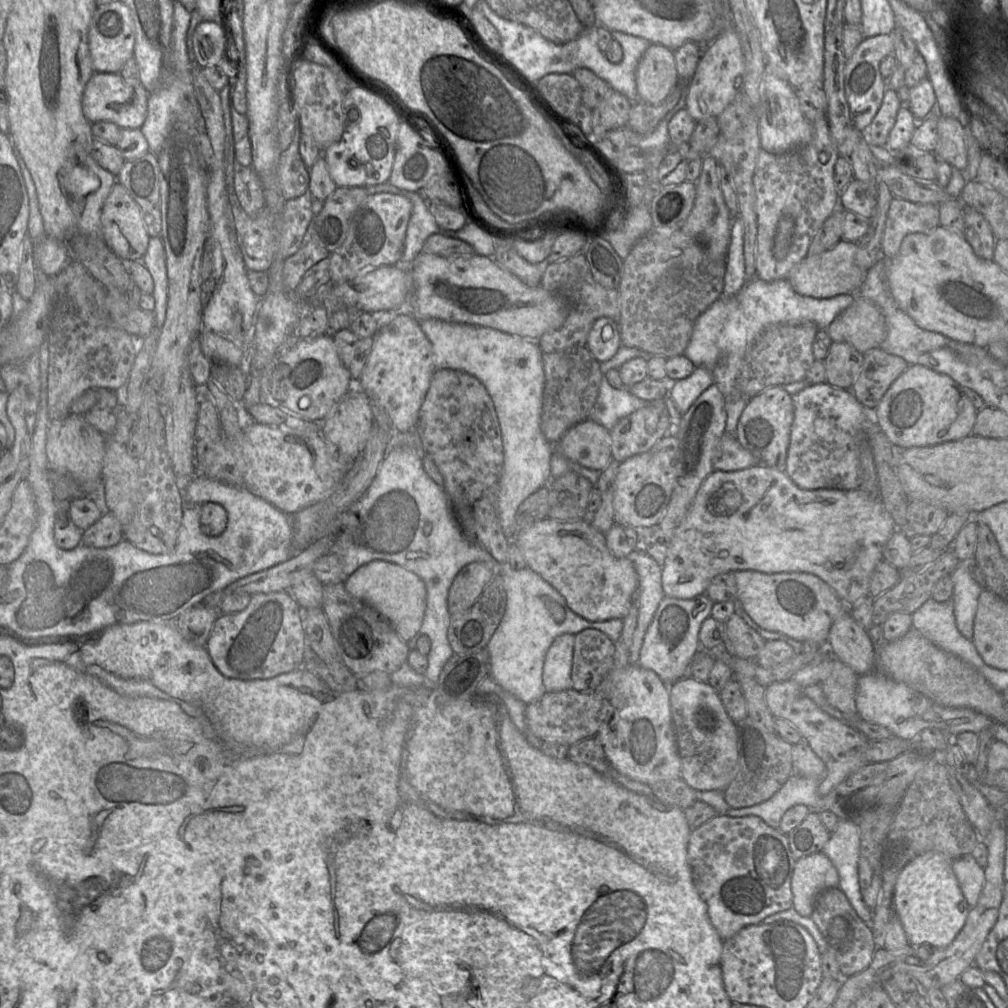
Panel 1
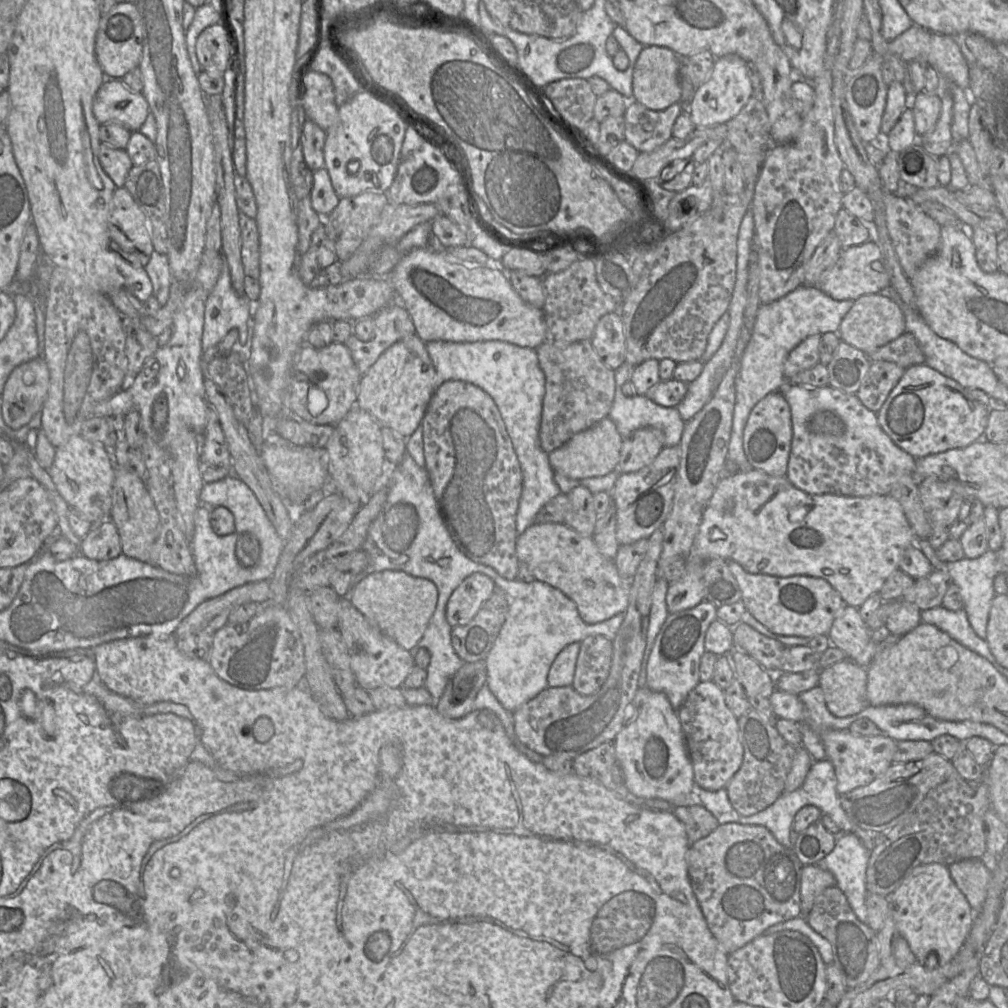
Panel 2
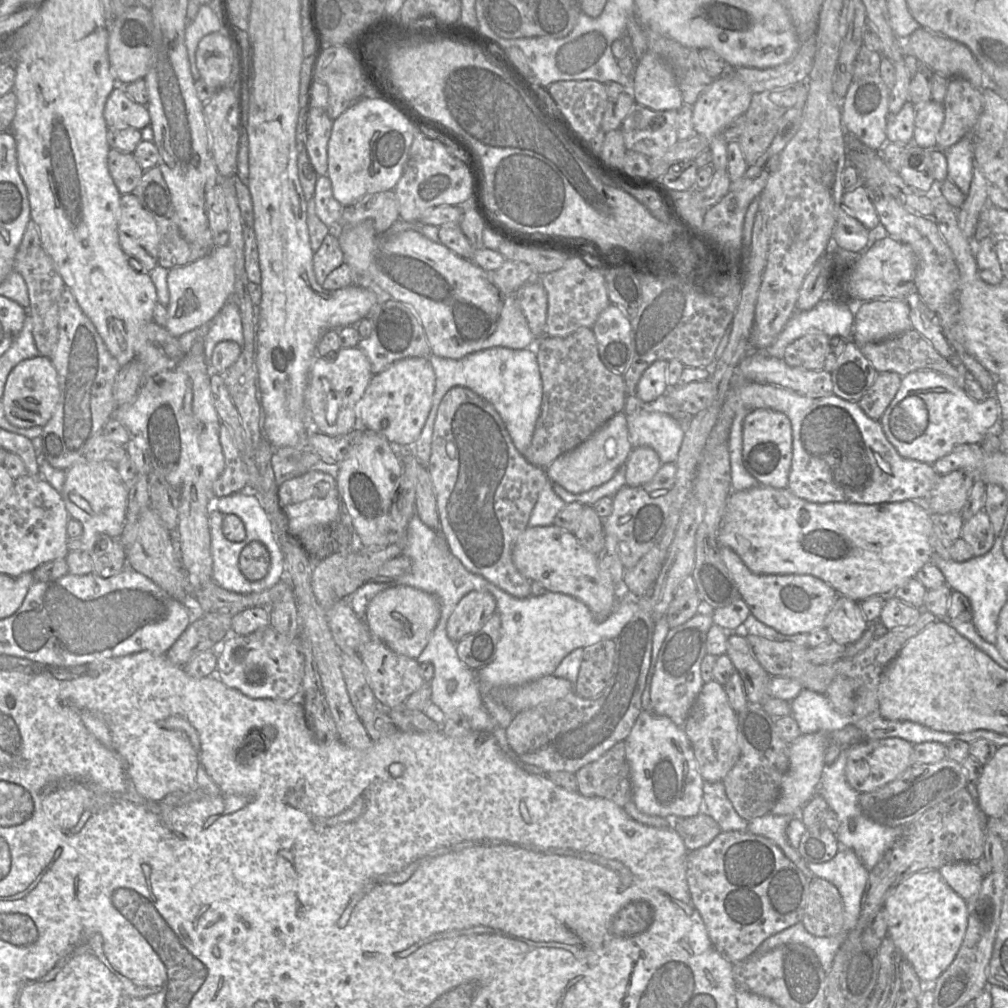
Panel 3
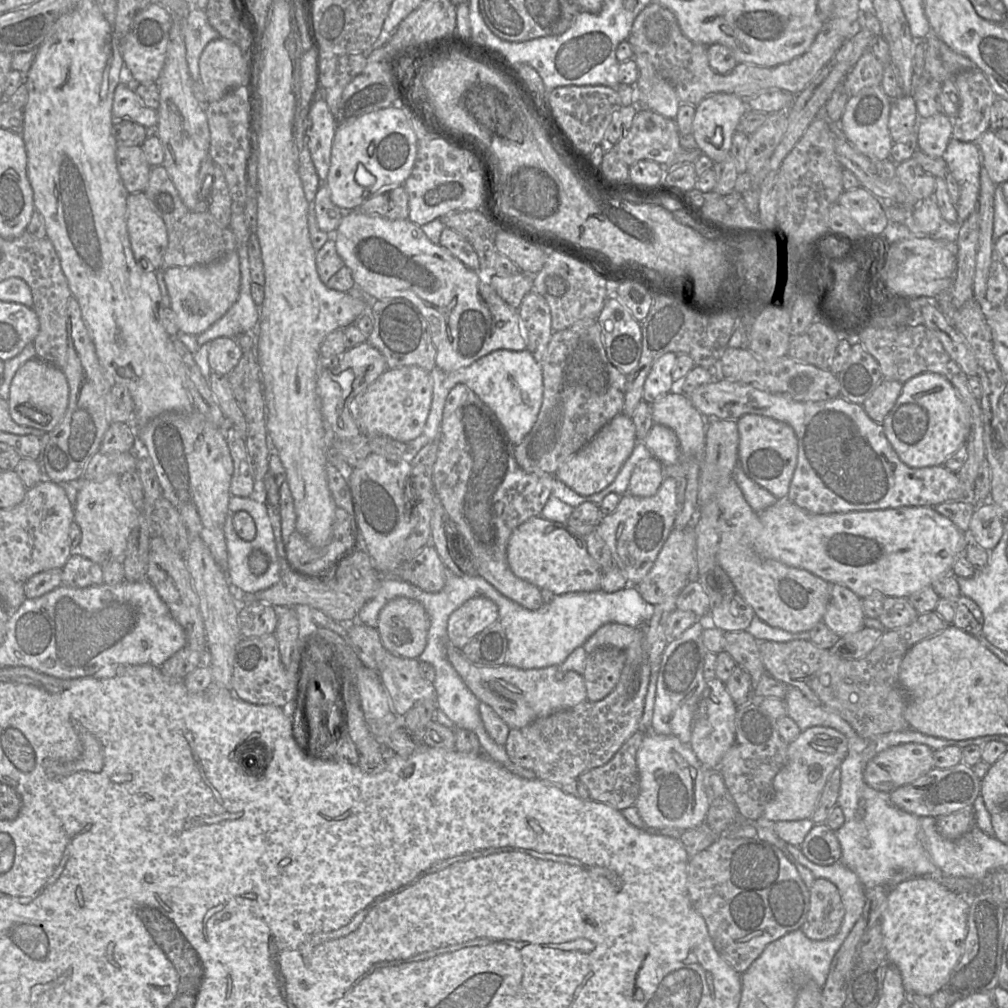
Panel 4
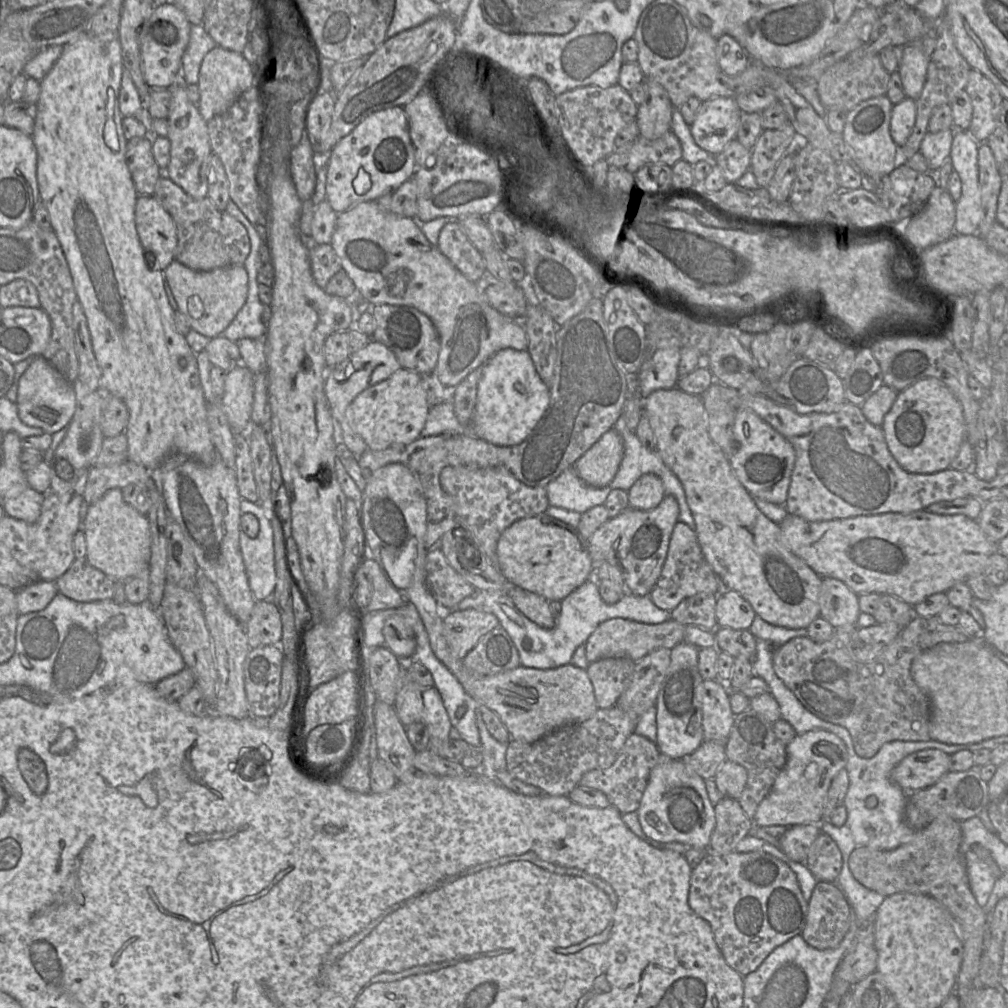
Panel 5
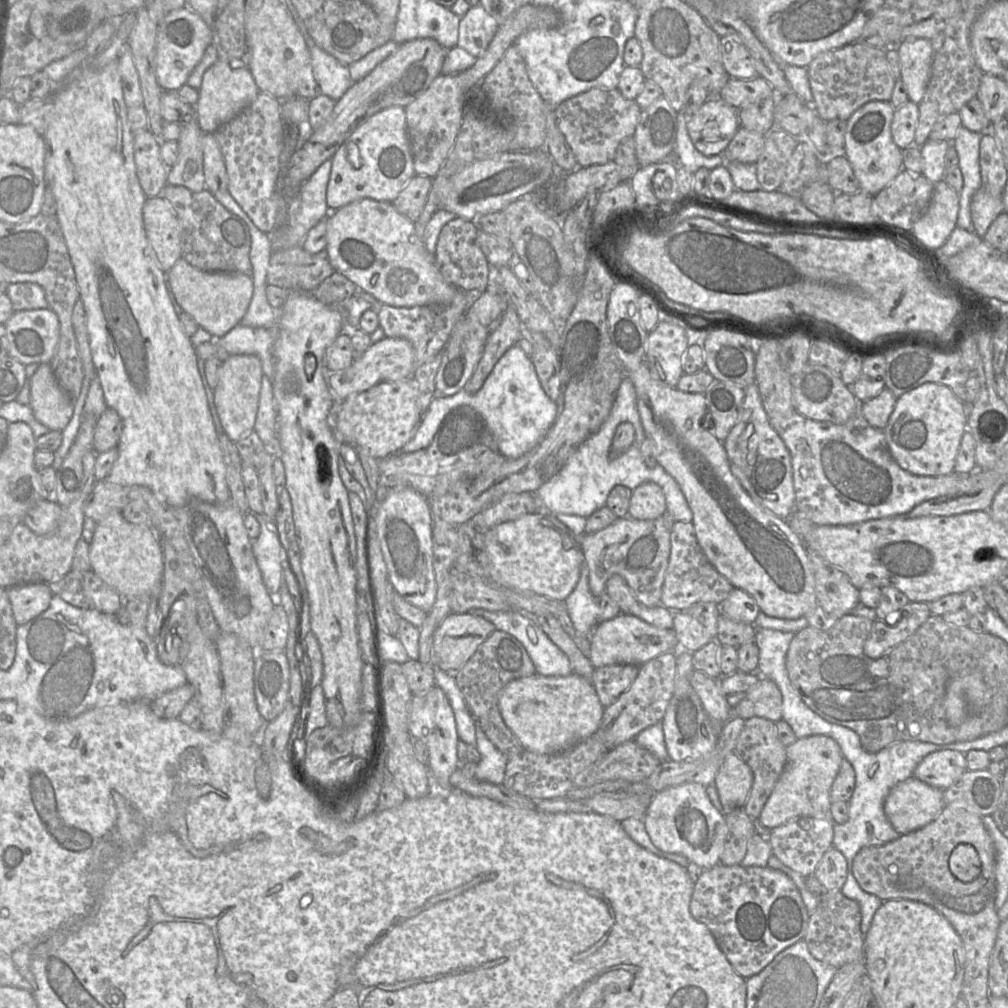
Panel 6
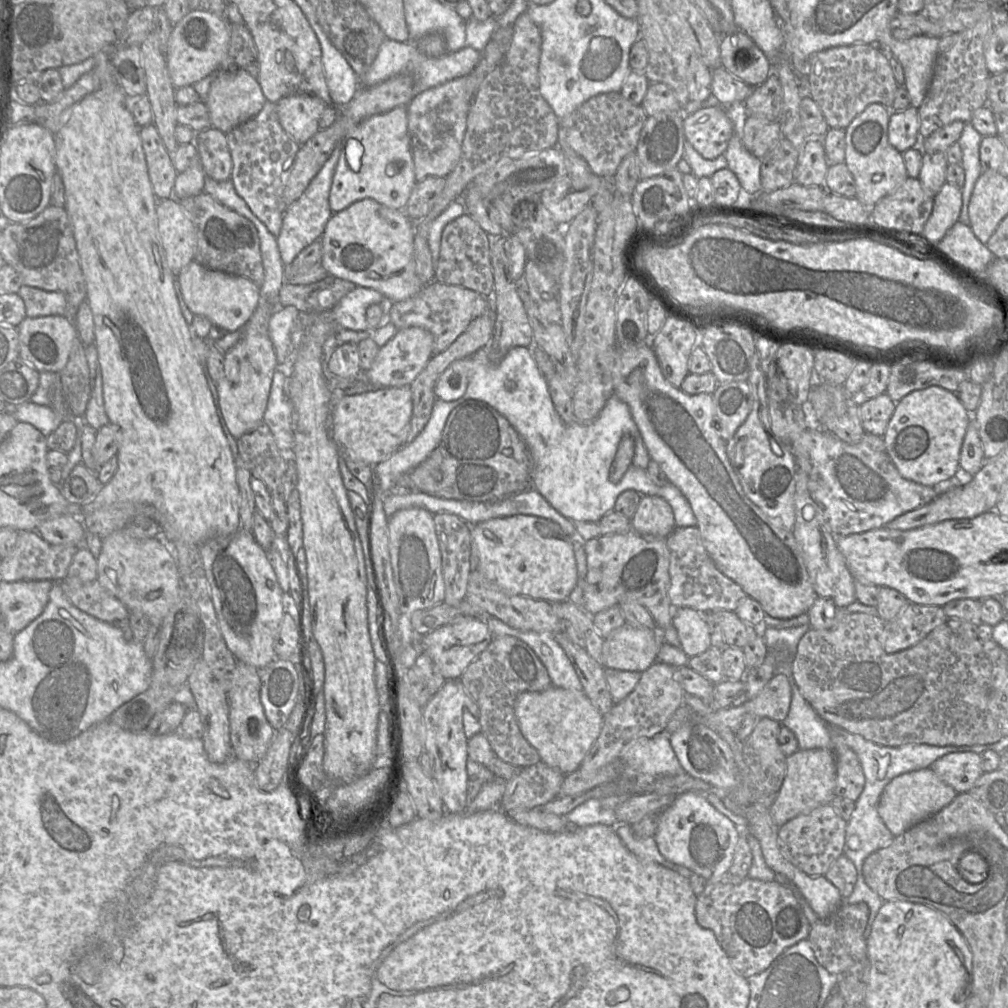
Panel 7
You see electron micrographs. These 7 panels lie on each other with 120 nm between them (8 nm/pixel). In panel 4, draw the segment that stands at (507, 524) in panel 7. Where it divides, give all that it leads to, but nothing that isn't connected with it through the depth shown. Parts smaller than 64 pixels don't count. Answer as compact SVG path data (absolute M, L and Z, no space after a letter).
M541 515L528 519L512 532L507 561L517 577L556 596L600 590L602 572L589 555L585 538L566 523L553 522Z

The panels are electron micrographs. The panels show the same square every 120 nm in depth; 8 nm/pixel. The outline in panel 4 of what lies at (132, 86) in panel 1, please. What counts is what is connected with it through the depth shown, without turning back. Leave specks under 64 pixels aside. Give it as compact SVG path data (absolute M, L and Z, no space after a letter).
M119 83L114 92L112 105L112 117L114 122L130 120L145 127L154 129L158 123L158 115L155 109L146 107L134 87Z

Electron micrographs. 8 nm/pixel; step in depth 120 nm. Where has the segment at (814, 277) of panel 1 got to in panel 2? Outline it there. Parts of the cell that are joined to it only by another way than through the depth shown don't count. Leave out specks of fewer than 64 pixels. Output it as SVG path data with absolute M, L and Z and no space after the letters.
M873 241L842 250L837 262L828 269L815 287L835 300L857 300L869 294L882 293L890 287L890 276L880 247Z

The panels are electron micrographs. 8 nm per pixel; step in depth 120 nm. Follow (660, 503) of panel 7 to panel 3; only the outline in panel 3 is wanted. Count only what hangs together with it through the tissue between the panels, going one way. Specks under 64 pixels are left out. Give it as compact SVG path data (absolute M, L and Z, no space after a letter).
M649 446L634 447L625 462L626 484L642 486L655 476L662 465L657 452Z

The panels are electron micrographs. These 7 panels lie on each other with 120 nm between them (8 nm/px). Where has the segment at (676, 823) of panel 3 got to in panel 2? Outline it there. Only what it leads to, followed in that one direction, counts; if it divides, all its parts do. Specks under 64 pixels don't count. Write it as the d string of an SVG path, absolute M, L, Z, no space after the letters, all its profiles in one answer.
M698 802L672 807L672 812L684 824L689 844L706 837L719 825L717 819Z

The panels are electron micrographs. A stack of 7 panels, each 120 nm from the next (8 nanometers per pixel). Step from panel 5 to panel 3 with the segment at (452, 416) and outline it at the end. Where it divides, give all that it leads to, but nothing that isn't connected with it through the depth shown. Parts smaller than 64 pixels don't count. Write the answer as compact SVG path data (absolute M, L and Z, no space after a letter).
M496 346L468 354L461 359L443 358L435 354L431 354L428 359L436 376L432 407L419 438L407 452L413 453L418 463L428 468L439 404L451 388L463 386L471 389L495 407L507 427L513 444L524 455L531 444L543 399L543 384L535 349Z

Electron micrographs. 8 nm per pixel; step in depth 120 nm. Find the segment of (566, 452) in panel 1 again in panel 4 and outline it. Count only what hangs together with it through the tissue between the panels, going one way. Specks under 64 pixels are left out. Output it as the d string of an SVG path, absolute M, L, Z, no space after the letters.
M620 413L607 423L579 452L565 461L554 476L579 495L597 494L615 480L636 443L636 428L632 418Z

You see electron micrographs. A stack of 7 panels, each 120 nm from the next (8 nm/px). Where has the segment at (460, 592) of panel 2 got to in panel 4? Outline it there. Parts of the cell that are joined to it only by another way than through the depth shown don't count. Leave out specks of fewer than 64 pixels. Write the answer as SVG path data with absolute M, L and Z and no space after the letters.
M486 597L469 599L449 616L448 640L456 649L462 650L475 636L497 621L498 607L492 600Z

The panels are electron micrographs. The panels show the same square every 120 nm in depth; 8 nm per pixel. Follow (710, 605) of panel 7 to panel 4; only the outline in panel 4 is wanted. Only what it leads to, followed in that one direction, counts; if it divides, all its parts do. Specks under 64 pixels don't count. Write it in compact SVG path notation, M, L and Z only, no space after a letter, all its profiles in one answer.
M688 526L684 529L671 530L652 568L635 587L645 601L657 605L672 595L679 595L692 580L697 580L696 542L694 528Z

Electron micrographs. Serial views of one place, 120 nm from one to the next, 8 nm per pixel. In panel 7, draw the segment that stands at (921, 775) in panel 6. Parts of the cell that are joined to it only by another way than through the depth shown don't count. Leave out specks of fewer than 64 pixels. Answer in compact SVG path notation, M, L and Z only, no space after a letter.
M953 752L937 759L930 768L958 794L968 792L984 773L981 755L975 752Z

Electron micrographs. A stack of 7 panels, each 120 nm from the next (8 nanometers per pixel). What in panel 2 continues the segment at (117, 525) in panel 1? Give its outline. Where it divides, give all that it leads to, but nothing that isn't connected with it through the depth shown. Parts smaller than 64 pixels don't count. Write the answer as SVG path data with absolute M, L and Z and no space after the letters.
M111 519L93 525L88 534L81 539L80 553L96 561L114 559L122 554L120 535Z

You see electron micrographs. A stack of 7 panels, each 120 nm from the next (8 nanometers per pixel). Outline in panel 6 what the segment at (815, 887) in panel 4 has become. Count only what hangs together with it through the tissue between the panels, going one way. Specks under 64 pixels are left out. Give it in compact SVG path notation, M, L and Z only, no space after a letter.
M826 890L819 895L817 907L809 915L804 941L815 959L838 969L847 963L864 960L865 936L860 924L859 904L844 896L840 890Z

